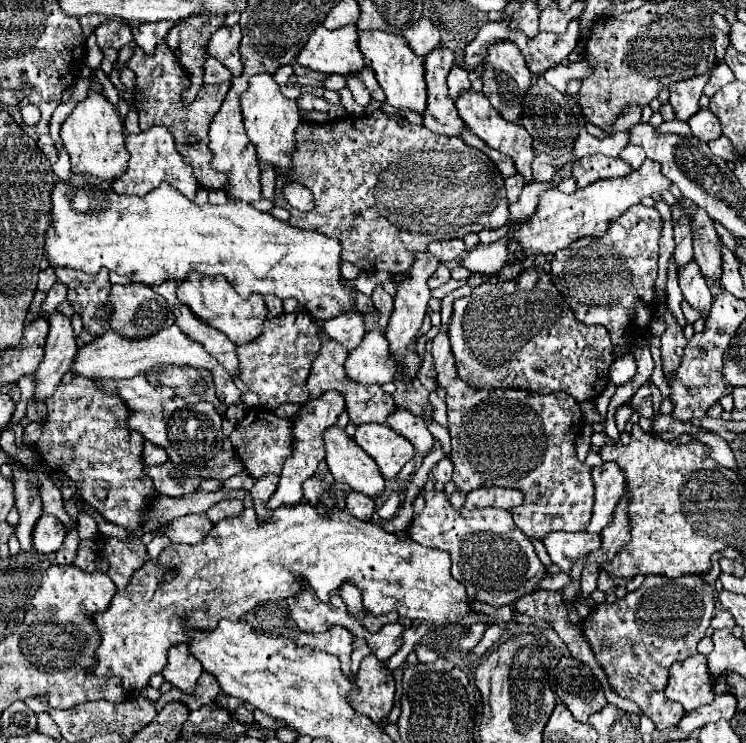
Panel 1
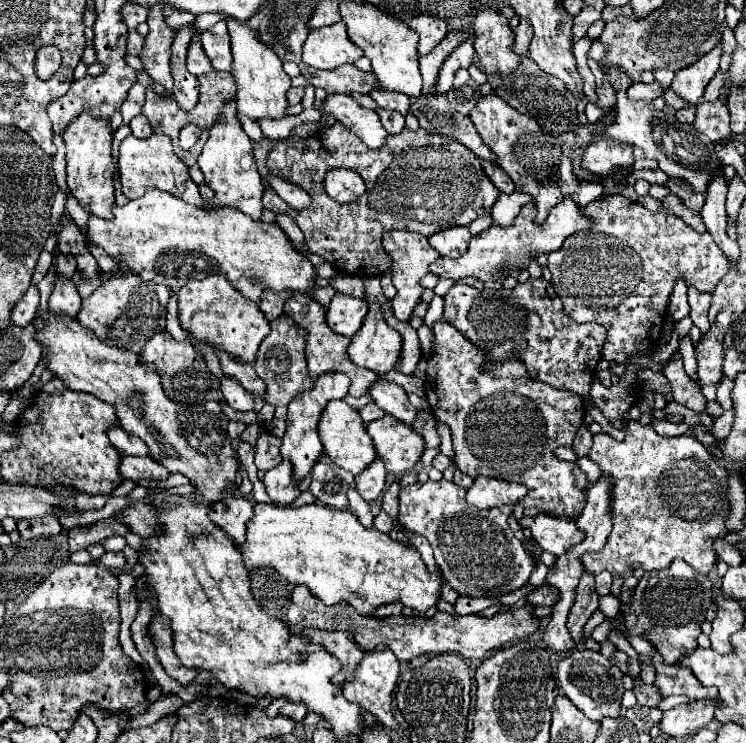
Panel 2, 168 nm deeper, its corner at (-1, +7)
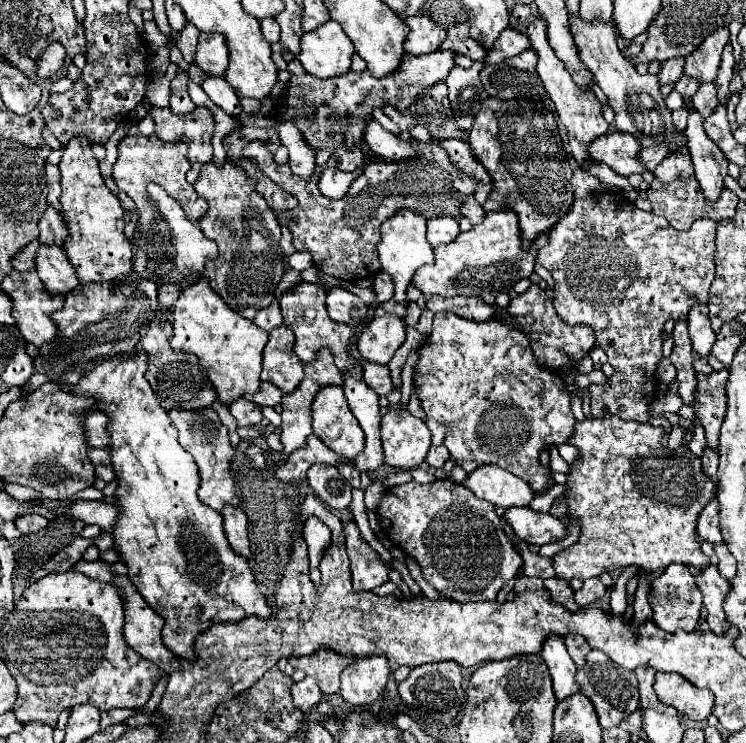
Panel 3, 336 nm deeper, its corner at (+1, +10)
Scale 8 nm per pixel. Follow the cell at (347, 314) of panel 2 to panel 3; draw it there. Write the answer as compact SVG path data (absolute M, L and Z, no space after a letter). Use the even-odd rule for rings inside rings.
M343 286L331 288L327 292L325 304L331 320L339 324L347 324L351 328L357 328L367 316L367 306L361 302L361 298Z

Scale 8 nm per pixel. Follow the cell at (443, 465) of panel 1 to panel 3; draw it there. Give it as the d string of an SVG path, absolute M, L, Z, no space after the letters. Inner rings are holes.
M431 446L425 462L427 462L429 466L433 466L433 468L441 468L447 458L449 458L449 450L447 450L445 446Z

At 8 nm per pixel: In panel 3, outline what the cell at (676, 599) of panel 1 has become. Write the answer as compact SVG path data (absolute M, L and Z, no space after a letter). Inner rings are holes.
M679 562L669 564L663 570L663 574L651 582L651 590L649 590L649 604L655 608L655 624L667 632L675 632L679 628L683 628L687 632L695 632L697 622L699 622L699 612L703 606L701 598L703 596L695 584L691 570Z

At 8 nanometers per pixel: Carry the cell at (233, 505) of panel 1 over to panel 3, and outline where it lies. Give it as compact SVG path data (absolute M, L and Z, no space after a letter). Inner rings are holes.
M225 504L221 510L223 520L225 520L225 534L231 544L231 548L241 554L249 556L249 538L247 538L247 514L231 504Z

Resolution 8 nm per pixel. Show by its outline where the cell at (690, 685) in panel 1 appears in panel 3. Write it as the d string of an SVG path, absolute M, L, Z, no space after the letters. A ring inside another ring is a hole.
M655 674L655 694L663 704L675 706L689 718L707 718L713 706L711 690L701 690L681 674Z

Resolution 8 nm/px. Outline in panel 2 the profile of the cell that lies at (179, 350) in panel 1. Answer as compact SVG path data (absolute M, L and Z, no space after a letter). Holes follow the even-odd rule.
M223 377L223 381L221 381L221 391L223 391L225 401L227 401L235 411L253 411L253 409L255 409L255 403L253 403L251 393L247 393L235 379Z

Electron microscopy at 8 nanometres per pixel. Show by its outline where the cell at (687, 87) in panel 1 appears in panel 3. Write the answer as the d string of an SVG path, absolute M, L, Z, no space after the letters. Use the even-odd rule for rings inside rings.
M727 28L715 30L693 54L689 54L689 58L685 58L683 74L699 80L699 84L715 82L721 64L723 46L727 44L727 40L729 40Z

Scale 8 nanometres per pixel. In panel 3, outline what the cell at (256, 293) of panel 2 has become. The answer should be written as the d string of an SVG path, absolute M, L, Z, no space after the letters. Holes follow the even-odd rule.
M229 158L225 160L223 166L217 166L213 160L203 164L201 168L201 176L199 180L193 184L199 198L207 200L209 204L209 210L201 216L199 220L199 226L203 230L203 234L207 234L211 240L217 242L219 246L219 258L217 262L209 262L207 270L205 270L205 278L209 278L209 284L211 288L233 308L237 310L241 316L253 320L255 312L263 306L269 306L271 300L273 300L273 294L275 294L275 288L283 276L283 252L279 248L279 238L281 238L281 228L279 228L279 222L277 218L271 214L265 198L261 194L257 194L255 186L257 186L257 180L255 178L249 178L245 174L245 170L241 170L239 166L235 166ZM227 220L229 222L229 228L223 228L221 222ZM229 230L235 230L237 234L229 234Z

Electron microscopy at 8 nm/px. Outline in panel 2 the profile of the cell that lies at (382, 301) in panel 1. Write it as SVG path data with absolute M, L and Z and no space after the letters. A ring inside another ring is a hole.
M387 303L383 305L383 315L385 315L387 323L389 323L393 329L397 329L397 331L401 333L401 337L403 337L401 365L399 365L397 371L411 375L411 373L417 369L419 355L421 355L421 351L419 351L419 337L417 337L417 331L415 331L409 323L401 323L401 321L397 321L397 319L393 317L393 313L389 311L389 305L387 305Z

